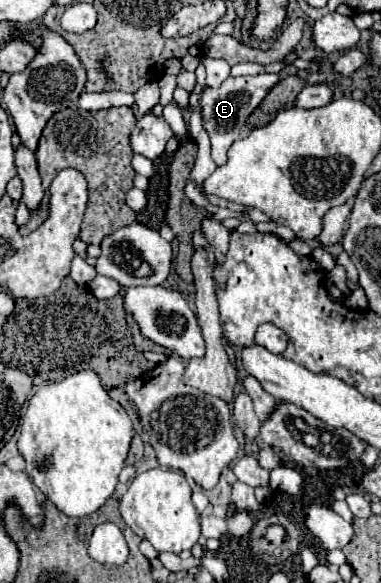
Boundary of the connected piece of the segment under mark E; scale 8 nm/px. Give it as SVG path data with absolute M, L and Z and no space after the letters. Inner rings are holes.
M265 73L253 77L227 77L217 89L203 87L203 91L199 93L199 109L203 115L203 127L211 139L211 157L217 165L227 163L227 149L241 137L241 129L245 127L247 117L259 107L259 103L275 83L279 83L279 75Z

